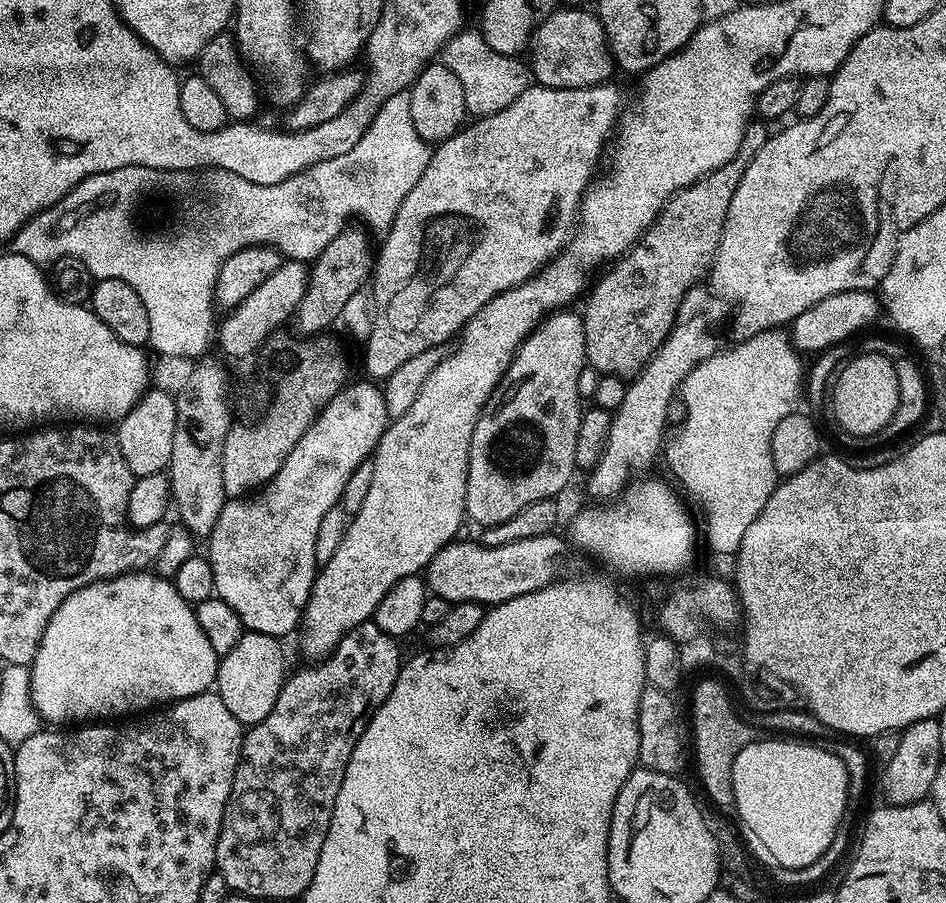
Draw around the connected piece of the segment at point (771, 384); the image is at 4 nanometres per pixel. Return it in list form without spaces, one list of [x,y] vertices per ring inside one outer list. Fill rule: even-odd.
[[[764,331],[759,332],[757,336],[751,336],[740,343],[733,344],[724,348],[723,351],[717,352],[709,357],[708,360],[702,361],[696,368],[690,370],[690,374],[684,379],[682,385],[684,425],[677,430],[676,437],[673,440],[671,437],[667,441],[666,447],[662,452],[662,460],[668,463],[668,468],[672,471],[672,476],[676,479],[677,486],[688,495],[689,502],[700,511],[700,516],[704,519],[704,528],[702,524],[703,543],[705,540],[708,543],[709,550],[717,552],[720,556],[735,557],[736,551],[740,549],[742,534],[746,534],[747,528],[750,527],[750,522],[754,522],[754,518],[758,518],[758,514],[762,514],[762,506],[766,506],[770,494],[774,494],[778,483],[778,473],[774,466],[774,458],[772,457],[772,435],[774,430],[778,430],[778,422],[782,422],[782,418],[793,415],[797,411],[796,403],[799,402],[800,396],[802,400],[802,381],[806,376],[806,368],[800,365],[800,360],[802,360],[801,353],[793,348],[787,331]]]

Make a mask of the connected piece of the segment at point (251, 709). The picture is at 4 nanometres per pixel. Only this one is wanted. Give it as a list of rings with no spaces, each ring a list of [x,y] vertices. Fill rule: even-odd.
[[[245,631],[244,636],[238,638],[238,646],[234,646],[230,654],[219,657],[214,691],[242,725],[262,723],[270,710],[274,710],[274,702],[278,702],[278,694],[284,689],[284,681],[290,672],[280,644],[283,643],[270,634]]]

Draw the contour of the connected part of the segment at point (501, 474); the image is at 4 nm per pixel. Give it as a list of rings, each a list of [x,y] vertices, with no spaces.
[[[557,310],[544,317],[531,334],[521,342],[499,386],[492,392],[484,413],[474,426],[468,455],[466,478],[467,519],[484,528],[506,522],[526,506],[539,500],[559,497],[559,492],[577,471],[574,446],[578,442],[580,408],[580,375],[586,369],[586,338],[579,311]]]

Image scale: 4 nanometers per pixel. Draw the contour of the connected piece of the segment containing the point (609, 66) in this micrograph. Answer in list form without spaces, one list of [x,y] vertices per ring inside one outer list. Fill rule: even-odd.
[[[560,8],[541,19],[526,49],[530,76],[541,88],[592,88],[613,79],[614,61],[599,15],[584,8]]]

